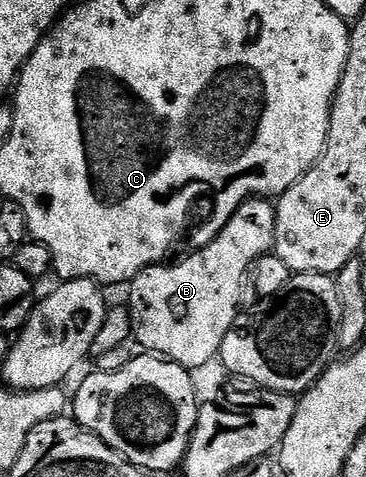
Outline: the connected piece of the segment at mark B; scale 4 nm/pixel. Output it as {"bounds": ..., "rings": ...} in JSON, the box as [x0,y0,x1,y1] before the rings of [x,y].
{"bounds":[126,197,276,369],"rings":[[[253,197],[239,207],[230,217],[230,221],[220,230],[215,239],[203,244],[193,255],[185,257],[173,267],[157,265],[147,267],[130,284],[132,292],[126,300],[132,312],[132,334],[135,342],[141,343],[145,352],[170,359],[172,362],[189,369],[206,365],[206,361],[217,358],[226,333],[241,314],[244,297],[244,282],[248,279],[248,270],[256,260],[269,254],[276,246],[276,208],[267,198]]]}

